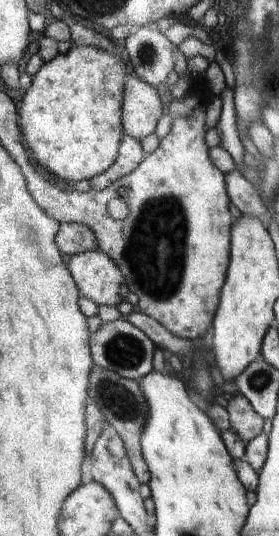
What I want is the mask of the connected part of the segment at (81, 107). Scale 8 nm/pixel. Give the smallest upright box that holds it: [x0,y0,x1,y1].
[21,45,123,184]

